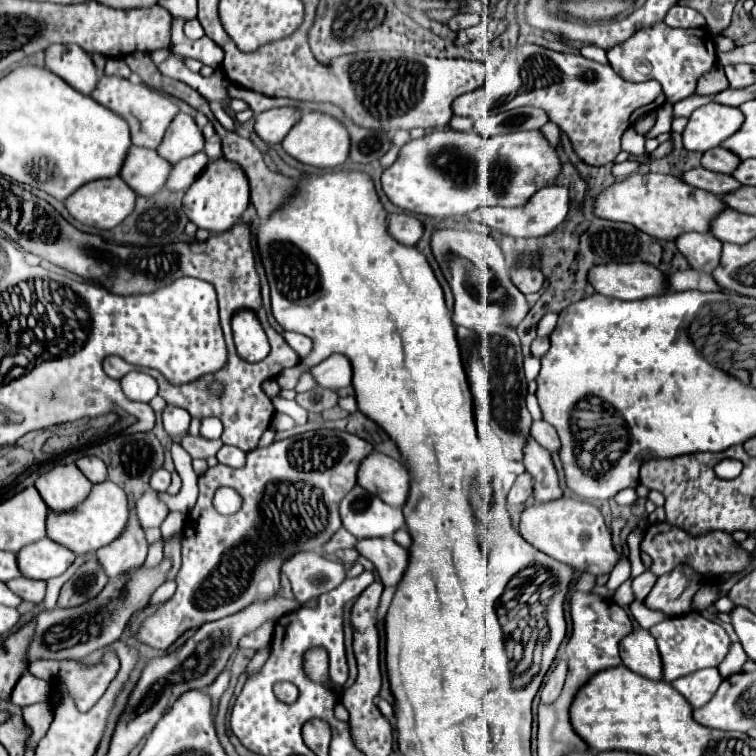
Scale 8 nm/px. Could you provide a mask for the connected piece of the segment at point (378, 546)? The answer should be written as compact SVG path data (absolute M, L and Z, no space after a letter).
M360 539L356 541L356 551L374 563L384 587L394 587L400 583L408 565L408 551L394 539Z

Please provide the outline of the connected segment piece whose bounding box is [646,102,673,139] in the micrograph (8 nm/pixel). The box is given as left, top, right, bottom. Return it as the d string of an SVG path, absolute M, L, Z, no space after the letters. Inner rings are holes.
M665 102L661 107L657 109L657 118L656 123L650 131L648 131L648 135L646 135L646 139L648 137L658 137L661 133L670 133L671 132L671 124L673 120L673 105L671 103Z

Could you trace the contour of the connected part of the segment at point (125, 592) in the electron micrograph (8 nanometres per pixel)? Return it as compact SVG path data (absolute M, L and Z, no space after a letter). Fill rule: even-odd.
M162 559L156 567L138 567L136 571L128 571L128 575L120 575L116 579L110 579L96 595L96 599L90 599L88 603L82 603L80 607L60 609L54 607L52 611L42 611L38 615L36 633L32 639L32 645L28 649L28 663L36 659L82 659L90 655L96 649L102 649L114 641L118 641L126 629L126 623L130 617L144 609L152 597L152 593L166 581L166 573L170 571L172 561Z

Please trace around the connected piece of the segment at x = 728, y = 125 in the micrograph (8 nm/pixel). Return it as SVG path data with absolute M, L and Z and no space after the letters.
M708 103L692 111L688 125L682 133L684 149L688 151L708 151L718 147L724 139L734 135L744 123L744 115L736 107L726 107L718 103Z

